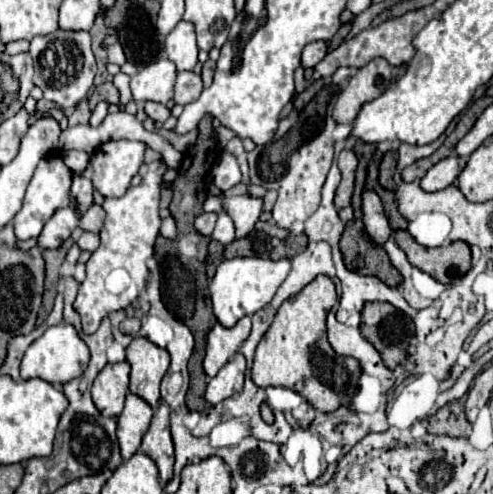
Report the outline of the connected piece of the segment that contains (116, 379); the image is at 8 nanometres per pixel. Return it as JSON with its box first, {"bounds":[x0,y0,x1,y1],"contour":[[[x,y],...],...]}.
{"bounds":[92,364,130,418],"contour":[[[106,364],[106,368],[96,376],[92,386],[92,400],[102,416],[116,418],[124,408],[124,398],[128,394],[130,364]]]}

